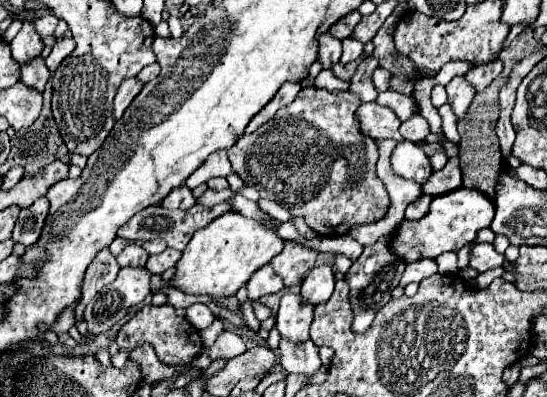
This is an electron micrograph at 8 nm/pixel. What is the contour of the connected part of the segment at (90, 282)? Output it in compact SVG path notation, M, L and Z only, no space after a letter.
M108 248L100 250L98 256L96 256L96 258L92 260L92 264L88 266L86 276L84 276L82 298L80 298L80 304L78 304L76 310L74 310L74 314L76 314L76 324L84 320L84 308L86 308L86 304L96 296L96 292L98 292L104 284L108 284L108 282L112 282L112 280L116 278L118 270L120 270L120 266L118 266L116 258L110 254L110 250L108 250Z

